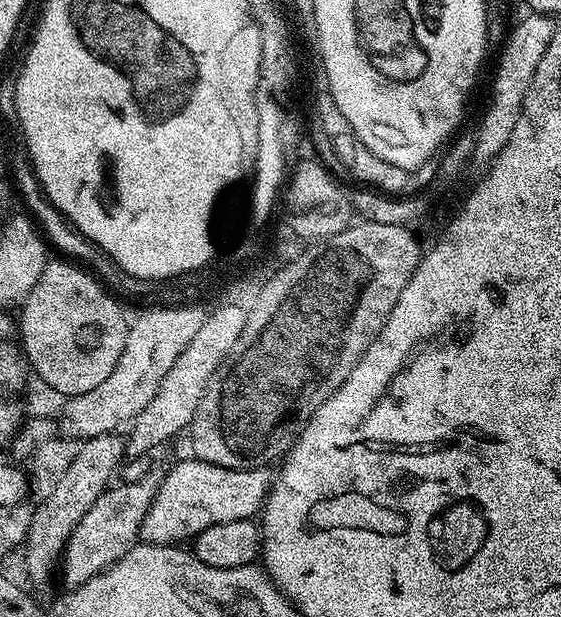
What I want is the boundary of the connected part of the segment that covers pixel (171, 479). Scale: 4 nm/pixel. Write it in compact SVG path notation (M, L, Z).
M196 457L188 458L175 464L169 472L164 472L151 509L147 509L147 517L143 517L141 539L144 542L164 547L181 545L192 541L196 535L203 533L203 529L211 529L211 525L253 519L264 507L271 486L271 475L266 468L236 471L211 465Z

